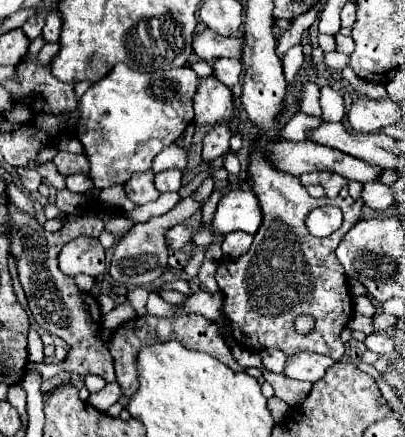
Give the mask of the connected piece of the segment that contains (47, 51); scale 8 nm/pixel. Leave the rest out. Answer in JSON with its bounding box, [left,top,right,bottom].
[39,42,59,64]

